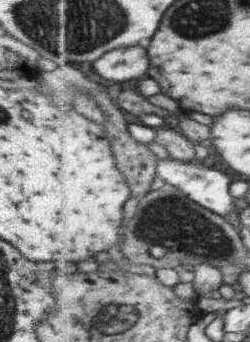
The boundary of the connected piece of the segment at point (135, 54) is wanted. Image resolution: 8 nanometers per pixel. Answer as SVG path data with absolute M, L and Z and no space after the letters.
M131 47L131 49L115 49L93 63L97 71L95 75L102 76L113 82L141 79L151 69L151 57L145 47Z

